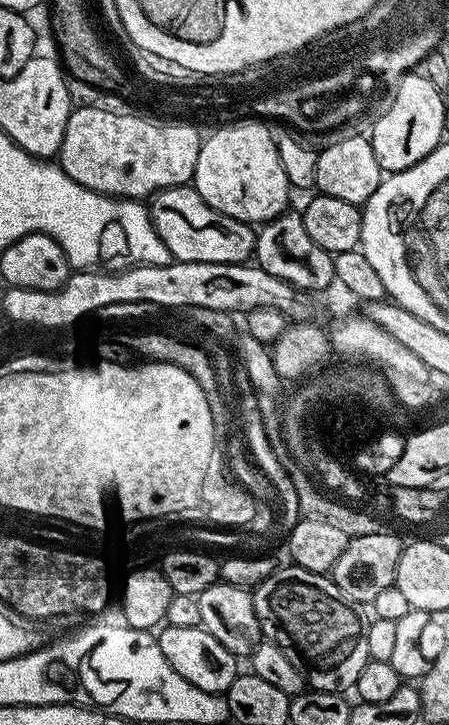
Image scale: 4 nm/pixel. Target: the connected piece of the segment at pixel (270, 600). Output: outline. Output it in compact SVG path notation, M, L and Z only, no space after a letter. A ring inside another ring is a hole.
M295 566L277 567L252 592L254 614L258 614L258 622L264 631L264 640L276 644L290 658L294 670L302 674L305 685L317 692L347 693L355 689L359 675L370 661L365 629L360 628L360 620L356 617L357 609L343 600L339 594L340 585L331 575L323 572L311 572Z

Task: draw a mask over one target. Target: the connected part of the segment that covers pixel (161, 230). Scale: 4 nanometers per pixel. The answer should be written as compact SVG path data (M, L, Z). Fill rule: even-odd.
M194 186L164 188L151 197L148 209L157 234L177 263L243 264L255 253L255 229L208 206Z

